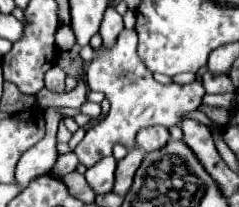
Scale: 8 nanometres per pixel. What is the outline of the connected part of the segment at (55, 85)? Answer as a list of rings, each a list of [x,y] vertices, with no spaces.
[[[52,66],[50,72],[46,72],[46,88],[52,92],[64,92],[64,70],[60,70],[58,66]]]

